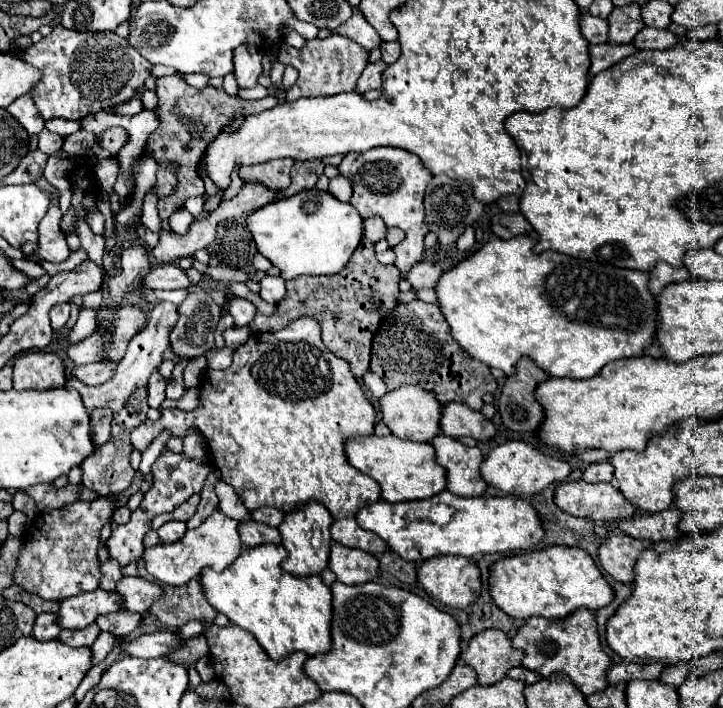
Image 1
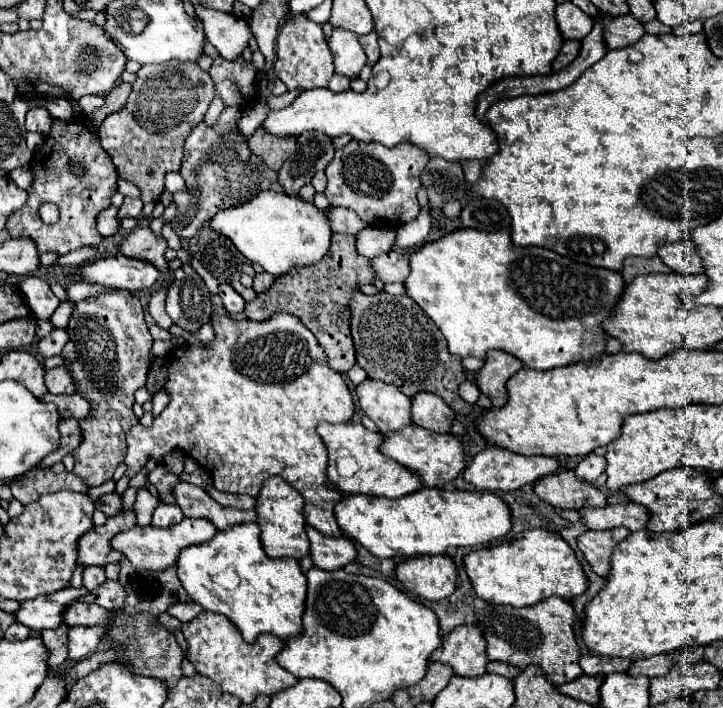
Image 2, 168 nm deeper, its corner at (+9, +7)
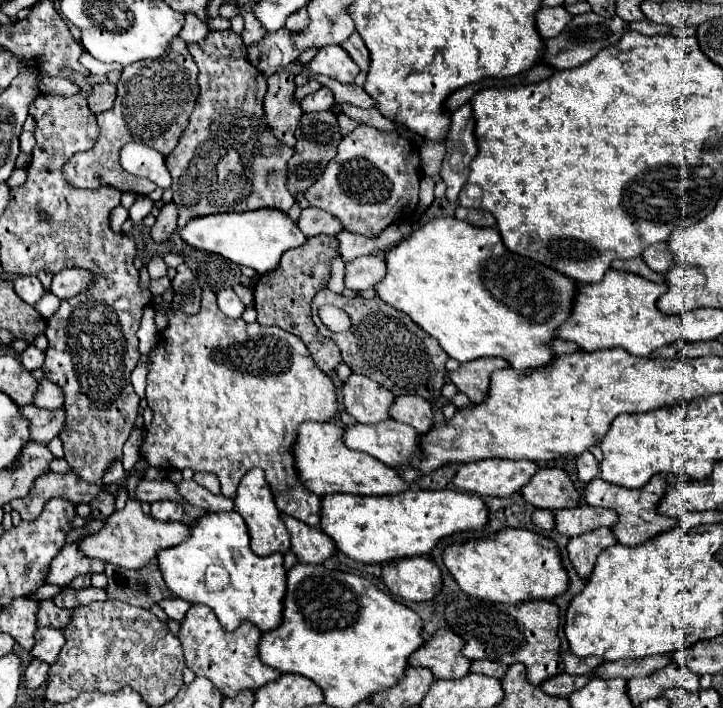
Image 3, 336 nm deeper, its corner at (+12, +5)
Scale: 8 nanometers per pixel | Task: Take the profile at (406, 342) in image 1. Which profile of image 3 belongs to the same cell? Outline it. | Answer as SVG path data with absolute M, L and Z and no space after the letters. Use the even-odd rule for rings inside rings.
M328 288L320 290L312 302L314 318L320 304L338 306L352 320L352 326L346 332L332 332L322 322L316 324L324 336L332 338L338 344L338 348L342 350L342 360L352 368L352 372L372 378L380 386L388 388L394 396L416 394L426 398L428 402L434 402L442 396L440 390L446 384L444 364L448 356L444 354L436 338L416 326L416 322L412 322L408 314L396 310L394 306L384 306L380 298L348 298L344 294L334 294Z

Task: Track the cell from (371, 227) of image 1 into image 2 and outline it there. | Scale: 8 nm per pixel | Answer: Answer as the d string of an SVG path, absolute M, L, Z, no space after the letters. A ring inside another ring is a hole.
M327 208L325 216L329 220L329 226L333 232L343 232L343 234L353 234L359 232L359 228L363 228L363 220L359 220L359 216L355 216L355 212L345 210L345 208Z

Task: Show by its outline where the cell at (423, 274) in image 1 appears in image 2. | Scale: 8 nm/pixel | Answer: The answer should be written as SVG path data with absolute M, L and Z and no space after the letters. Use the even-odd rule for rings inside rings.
M395 250L385 252L371 260L371 268L375 272L375 280L403 282L403 276L407 276L407 256Z

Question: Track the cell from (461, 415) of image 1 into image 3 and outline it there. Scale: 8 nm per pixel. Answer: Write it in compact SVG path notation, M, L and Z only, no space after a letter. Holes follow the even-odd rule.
M400 396L392 404L390 416L402 424L414 426L420 434L428 434L434 426L434 412L428 400L420 396Z

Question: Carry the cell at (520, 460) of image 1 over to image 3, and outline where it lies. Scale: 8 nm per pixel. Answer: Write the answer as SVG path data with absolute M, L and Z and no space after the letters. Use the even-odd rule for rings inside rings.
M478 460L462 464L454 476L454 484L480 496L510 496L528 484L540 466L532 460Z

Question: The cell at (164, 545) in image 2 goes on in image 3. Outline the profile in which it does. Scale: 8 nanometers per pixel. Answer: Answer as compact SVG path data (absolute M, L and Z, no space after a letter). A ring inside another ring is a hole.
M142 458L135 464L136 474L130 476L127 480L129 498L126 506L124 506L124 510L116 510L114 512L114 496L110 492L106 492L106 490L100 490L100 494L90 502L90 506L92 506L92 518L106 520L106 526L100 532L96 532L96 534L92 534L92 536L88 536L88 538L82 540L80 550L86 556L100 558L104 562L136 570L140 566L148 566L148 562L152 562L160 550L172 548L172 546L184 542L184 538L188 538L190 526L186 522L182 522L182 520L178 520L178 522L160 522L160 520L154 520L154 518L150 518L150 516L146 516L142 512L140 500L136 498L134 491L138 482L143 478L143 472L147 467L146 461L142 460Z

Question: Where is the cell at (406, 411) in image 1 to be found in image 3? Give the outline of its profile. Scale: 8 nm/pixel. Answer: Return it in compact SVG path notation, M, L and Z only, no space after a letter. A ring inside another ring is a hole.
M352 374L344 382L342 394L346 412L354 416L360 424L378 424L390 418L394 394L390 390L384 390L370 378L362 374Z

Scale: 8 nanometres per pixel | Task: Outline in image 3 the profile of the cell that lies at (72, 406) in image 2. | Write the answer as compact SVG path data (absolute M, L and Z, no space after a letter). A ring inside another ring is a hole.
M22 406L20 408L24 418L28 418L30 432L32 432L32 440L48 444L54 436L60 434L60 430L64 428L64 408L60 410L40 410L38 406Z

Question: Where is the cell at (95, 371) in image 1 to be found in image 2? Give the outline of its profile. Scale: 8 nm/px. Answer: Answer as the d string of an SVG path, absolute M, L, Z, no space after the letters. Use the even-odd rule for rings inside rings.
M63 366L53 368L45 374L45 386L51 394L73 394L75 392L75 382L71 380L71 374Z

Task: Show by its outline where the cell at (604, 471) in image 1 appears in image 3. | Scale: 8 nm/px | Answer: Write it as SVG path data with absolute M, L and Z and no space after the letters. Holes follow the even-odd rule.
M582 452L576 460L576 468L578 468L578 478L588 484L590 480L598 478L598 462L590 452Z

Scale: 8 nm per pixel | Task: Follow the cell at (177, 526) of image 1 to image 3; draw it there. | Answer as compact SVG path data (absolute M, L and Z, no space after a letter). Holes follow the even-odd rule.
M164 500L164 502L154 502L150 514L152 514L152 518L156 518L156 520L170 522L170 520L182 520L184 510L182 510L182 506L180 506L178 502Z

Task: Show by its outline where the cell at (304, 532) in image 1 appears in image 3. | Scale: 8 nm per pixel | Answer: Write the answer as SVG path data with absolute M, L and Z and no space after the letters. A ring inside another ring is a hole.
M250 470L240 486L238 486L238 494L234 498L234 510L244 518L248 532L250 532L250 548L254 554L258 556L268 556L274 552L286 554L290 550L290 534L282 522L282 514L280 510L276 510L276 500L272 498L272 490L264 478L264 470Z

